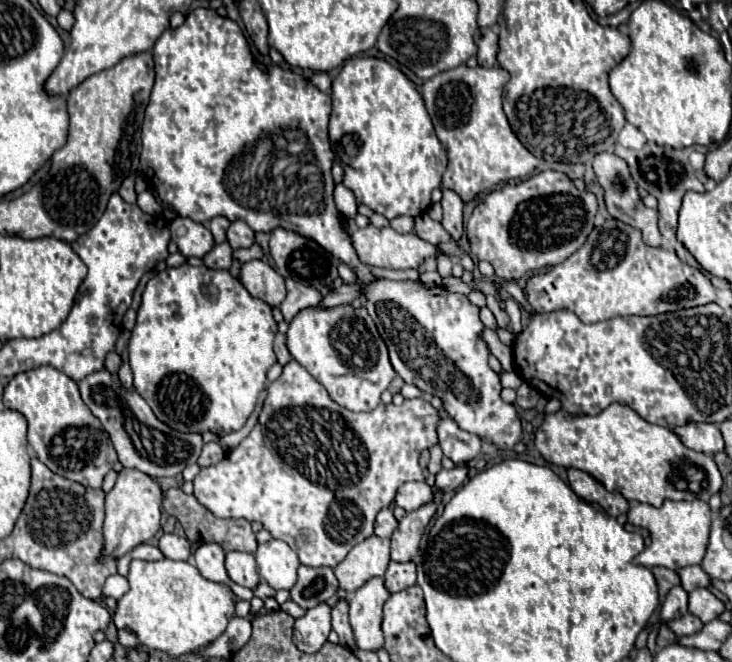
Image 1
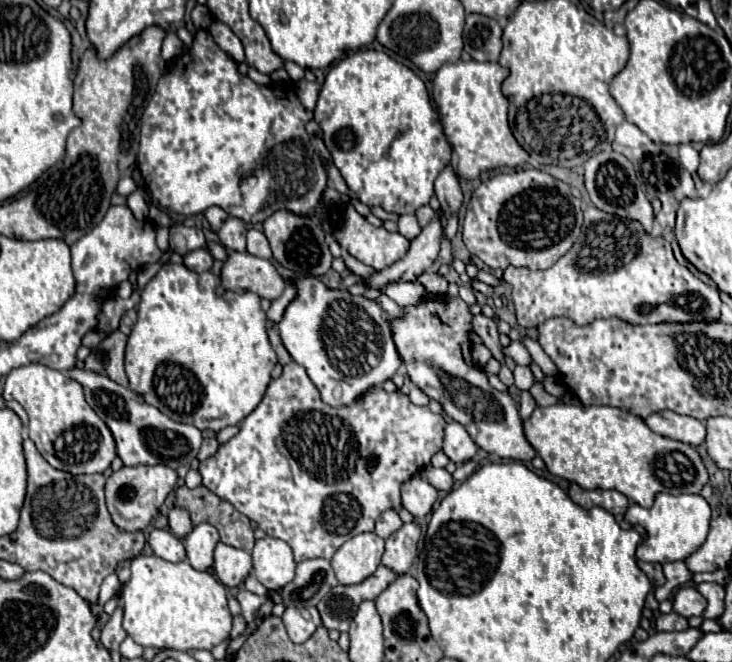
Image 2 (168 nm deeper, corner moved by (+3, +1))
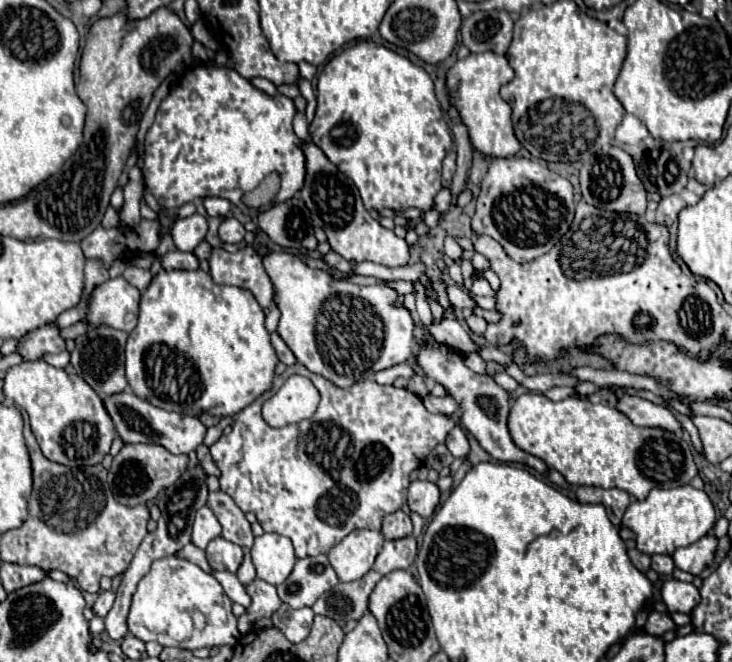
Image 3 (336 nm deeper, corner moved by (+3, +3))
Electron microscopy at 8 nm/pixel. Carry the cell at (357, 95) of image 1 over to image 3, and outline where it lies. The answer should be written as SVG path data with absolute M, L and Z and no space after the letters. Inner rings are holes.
M367 40L333 56L319 76L317 112L309 124L309 134L325 156L355 182L367 210L391 208L401 212L405 208L419 208L427 212L435 206L435 194L443 188L441 162L453 148L453 138L449 126L443 122L433 80L409 58Z

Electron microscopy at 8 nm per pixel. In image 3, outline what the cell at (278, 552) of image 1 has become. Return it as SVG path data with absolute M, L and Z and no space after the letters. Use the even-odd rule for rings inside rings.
M263 534L255 538L251 556L257 570L257 578L273 586L283 584L291 574L293 564L297 562L291 540L279 534Z

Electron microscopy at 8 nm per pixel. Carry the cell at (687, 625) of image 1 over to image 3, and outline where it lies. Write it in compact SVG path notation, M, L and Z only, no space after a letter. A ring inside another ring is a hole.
M655 610L649 614L649 618L645 622L645 632L653 634L653 636L661 636L661 634L673 630L673 628L675 628L675 624L673 624L671 616L669 614L659 614Z

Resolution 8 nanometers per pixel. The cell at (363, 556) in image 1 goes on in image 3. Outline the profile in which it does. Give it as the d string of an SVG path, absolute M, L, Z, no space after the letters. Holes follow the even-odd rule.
M353 530L329 550L329 562L341 582L359 580L371 570L381 546L379 530Z

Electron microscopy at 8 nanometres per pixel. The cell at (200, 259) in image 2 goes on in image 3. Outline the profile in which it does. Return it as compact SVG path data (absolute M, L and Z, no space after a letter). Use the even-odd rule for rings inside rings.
M173 250L173 252L163 254L159 260L161 260L163 270L197 270L199 268L199 262L193 252Z

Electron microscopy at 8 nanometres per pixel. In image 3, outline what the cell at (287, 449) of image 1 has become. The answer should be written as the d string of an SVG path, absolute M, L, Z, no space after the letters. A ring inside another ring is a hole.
M303 364L289 366L283 374L275 378L271 390L237 414L233 430L211 446L211 456L221 470L221 490L229 494L243 512L253 512L265 532L287 536L293 542L297 558L307 558L327 554L351 530L379 530L383 518L397 512L407 502L405 490L409 488L411 470L425 464L429 452L445 442L455 422L445 414L427 412L421 398L407 388L381 386L375 380L361 380L351 388L339 388L327 378L309 372ZM283 374L307 376L319 390L321 402L313 418L285 428L271 428L261 416L261 406L281 388L287 378Z

